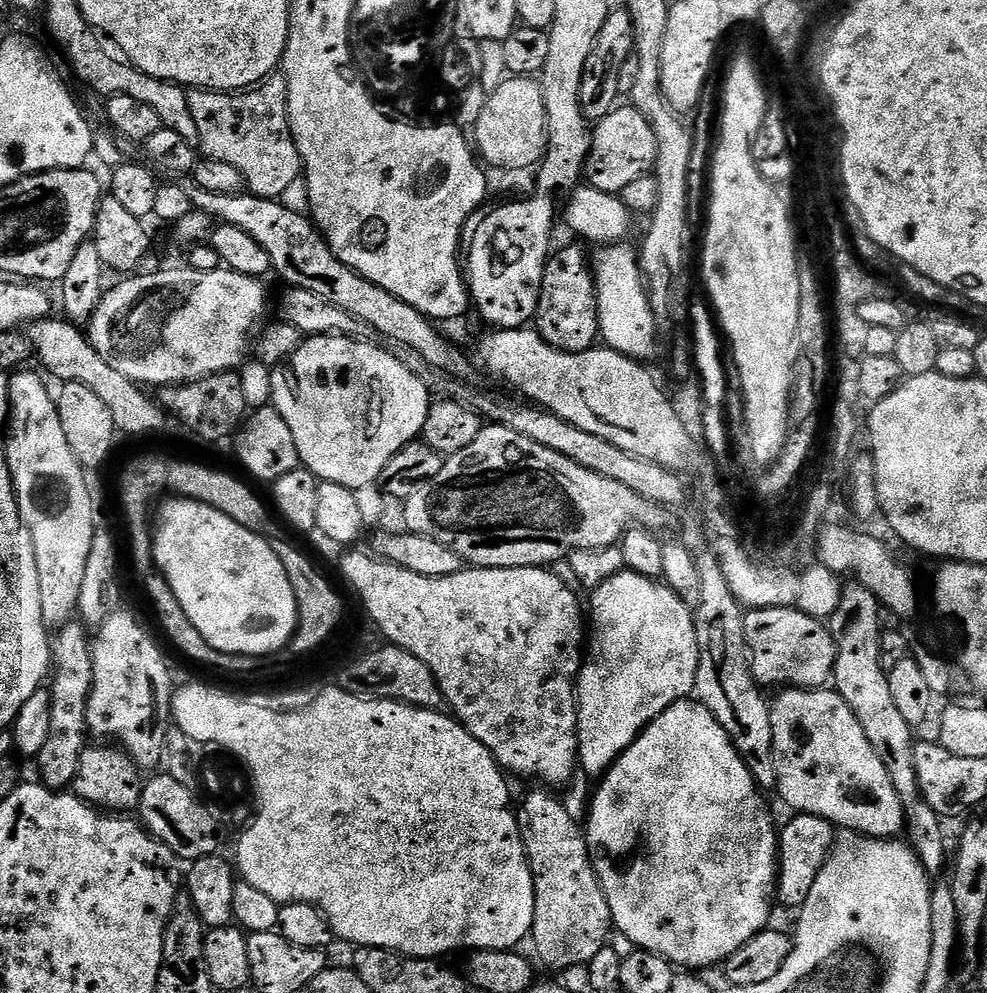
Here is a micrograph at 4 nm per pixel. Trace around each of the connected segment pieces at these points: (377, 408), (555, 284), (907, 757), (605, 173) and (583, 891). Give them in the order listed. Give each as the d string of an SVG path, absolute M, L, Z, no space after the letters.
M309 336L296 347L296 353L292 356L290 362L277 364L271 369L272 404L276 407L275 415L286 422L288 433L294 438L296 453L300 455L300 464L307 468L309 472L312 472L317 480L321 481L318 486L318 518L316 519L315 531L321 532L326 539L333 540L336 544L348 544L344 546L355 545L352 543L366 531L366 525L362 520L361 511L358 510L358 503L353 490L375 485L379 481L386 462L390 462L390 458L394 458L394 454L398 454L398 450L402 450L407 444L413 443L423 433L430 403L426 386L400 361L399 355L392 353L391 356L386 349L379 348L378 345L379 343L367 340L351 340L348 336Z
M579 243L576 244L570 245L569 248L557 247L549 255L534 317L534 327L540 337L563 352L585 352L597 343L600 336L596 278L590 256L579 248Z
M848 582L841 587L838 610L834 610L830 621L830 631L836 643L836 661L832 671L831 683L834 690L854 710L854 718L858 718L858 726L866 738L870 738L870 746L878 750L878 758L882 758L882 766L886 766L886 774L890 774L890 782L894 782L894 790L898 790L898 798L902 798L904 807L904 826L911 851L922 862L925 873L929 877L936 876L945 868L950 860L950 848L944 841L945 821L934 810L930 810L930 802L926 802L918 786L918 774L914 770L914 750L916 744L912 740L913 725L902 718L897 710L894 698L890 694L888 673L882 666L880 657L880 612L882 605L878 597L859 582Z
M617 106L607 112L603 118L595 121L591 129L592 145L588 151L588 161L584 164L583 179L587 187L603 192L618 194L634 178L649 175L656 163L656 143L654 130L650 130L650 122L638 114L631 106Z
M529 791L515 809L518 830L534 878L534 922L530 944L536 947L541 962L553 970L579 964L588 965L594 954L598 954L598 950L602 950L609 943L608 931L611 933L614 928L610 906L606 902L606 894L592 865L592 855L588 853L585 829L578 822L574 822L574 818L570 818L563 799L555 791L536 791L540 792Z

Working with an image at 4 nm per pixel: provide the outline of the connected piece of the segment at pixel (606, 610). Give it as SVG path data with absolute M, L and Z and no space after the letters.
M625 570L591 589L590 596L590 639L576 680L576 751L583 775L600 778L658 714L695 693L700 651L693 609L659 579Z

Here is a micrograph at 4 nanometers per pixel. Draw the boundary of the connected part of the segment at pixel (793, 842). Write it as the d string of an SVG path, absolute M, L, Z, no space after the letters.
M801 812L791 817L778 832L778 900L792 910L798 910L814 886L814 878L822 870L828 855L836 847L837 829L826 818Z

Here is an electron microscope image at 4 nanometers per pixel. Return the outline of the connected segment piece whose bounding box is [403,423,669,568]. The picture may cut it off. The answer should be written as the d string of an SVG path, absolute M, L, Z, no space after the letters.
M493 423L481 427L478 438L466 450L447 457L438 474L421 480L409 492L412 493L404 504L403 527L450 546L465 565L478 568L552 566L555 560L563 561L578 550L619 545L629 528L660 530L669 516L661 505L642 498L630 486L622 486L614 478L602 478L602 474L594 474L594 470L586 470L586 466L578 466L578 462L546 446L538 446L526 434Z

